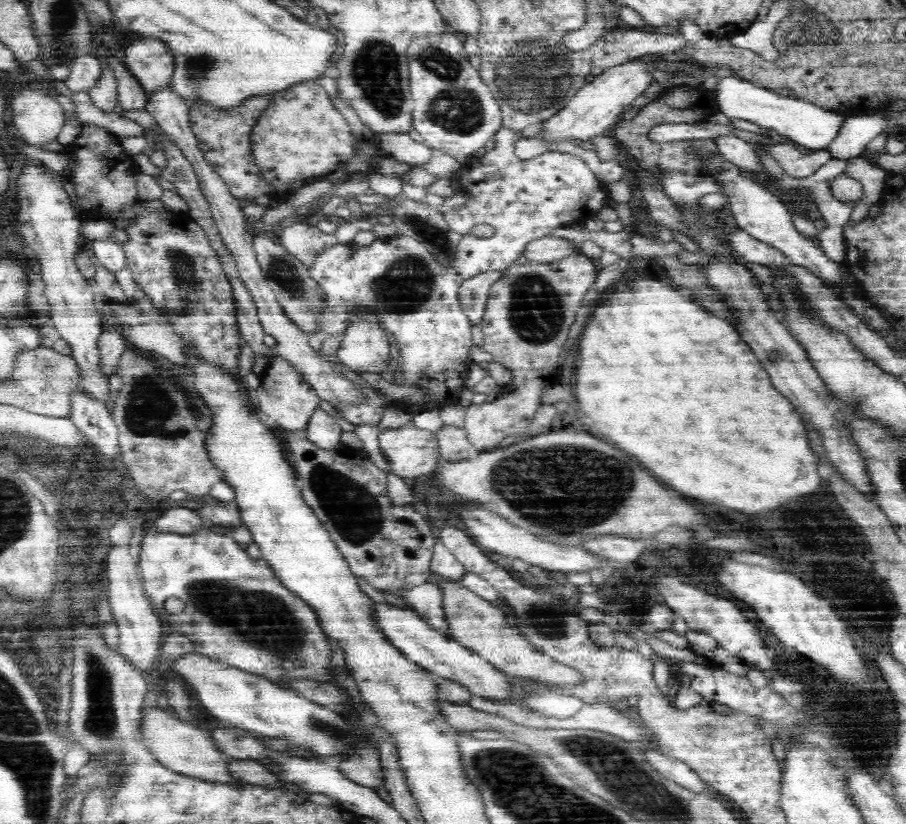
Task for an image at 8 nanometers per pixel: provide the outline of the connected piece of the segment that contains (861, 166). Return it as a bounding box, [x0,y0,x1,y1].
[844,155,889,229]

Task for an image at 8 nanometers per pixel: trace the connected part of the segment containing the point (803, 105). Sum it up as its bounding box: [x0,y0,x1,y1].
[717,75,848,149]

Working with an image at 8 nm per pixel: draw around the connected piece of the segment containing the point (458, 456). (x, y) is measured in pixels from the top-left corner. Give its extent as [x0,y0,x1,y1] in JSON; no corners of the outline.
[436,425,476,463]

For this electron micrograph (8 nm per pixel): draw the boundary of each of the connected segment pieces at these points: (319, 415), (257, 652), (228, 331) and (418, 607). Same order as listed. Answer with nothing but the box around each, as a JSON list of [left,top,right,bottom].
[[304,406,343,450],[138,530,330,681],[108,206,240,370],[405,581,454,639]]

